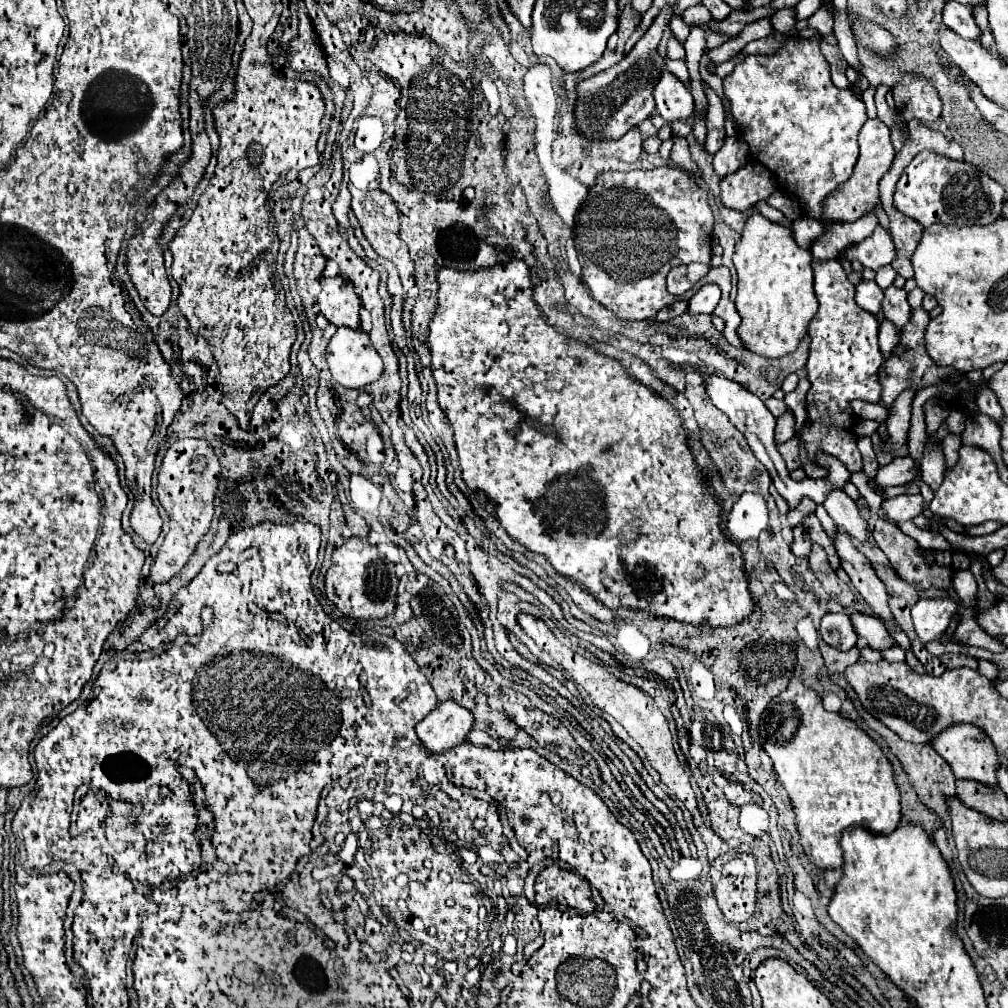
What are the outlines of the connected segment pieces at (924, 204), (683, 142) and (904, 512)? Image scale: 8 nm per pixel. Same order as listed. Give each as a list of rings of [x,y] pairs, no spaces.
[[[920,151],[898,179],[894,203],[906,217],[916,219],[924,227],[930,227],[932,223],[958,227],[988,225],[1002,213],[1004,189],[974,165],[946,159],[934,151]]]
[[[674,135],[672,139],[674,139],[674,147],[672,147],[670,158],[687,172],[700,176],[701,171],[691,157],[687,140],[678,135]]]
[[[898,495],[894,499],[886,499],[882,503],[882,511],[888,521],[912,521],[922,513],[922,495]]]

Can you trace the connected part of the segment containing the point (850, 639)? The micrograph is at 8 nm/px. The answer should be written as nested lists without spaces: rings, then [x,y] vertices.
[[[826,613],[822,617],[820,633],[828,645],[832,645],[840,651],[850,651],[858,639],[856,631],[852,629],[850,617],[846,613]]]

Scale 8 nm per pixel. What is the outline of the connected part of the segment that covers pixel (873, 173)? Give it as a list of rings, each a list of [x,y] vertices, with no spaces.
[[[868,119],[864,123],[864,127],[860,129],[858,143],[860,143],[860,157],[854,165],[852,177],[846,183],[842,183],[832,195],[828,195],[822,203],[822,215],[820,215],[822,225],[828,225],[830,221],[832,223],[834,221],[856,221],[880,199],[878,181],[888,171],[888,167],[892,165],[892,159],[894,159],[894,149],[890,143],[890,129],[880,119]]]

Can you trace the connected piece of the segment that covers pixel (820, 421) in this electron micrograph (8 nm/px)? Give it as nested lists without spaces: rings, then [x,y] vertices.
[[[814,259],[812,269],[814,269],[814,291],[816,291],[820,307],[808,325],[808,335],[810,335],[812,343],[810,343],[810,357],[806,363],[806,371],[808,371],[808,381],[812,387],[806,395],[808,419],[806,419],[806,425],[802,427],[802,439],[806,443],[806,449],[808,449],[812,461],[814,461],[816,449],[822,449],[830,455],[836,455],[850,471],[860,471],[862,469],[862,455],[856,447],[856,435],[850,431],[852,421],[854,421],[850,401],[854,401],[854,399],[862,399],[862,401],[870,401],[870,403],[880,401],[880,383],[878,383],[876,375],[878,375],[880,363],[884,363],[884,357],[878,347],[878,321],[872,313],[868,313],[856,305],[856,301],[854,301],[856,289],[848,281],[838,259],[832,259],[832,261]]]

